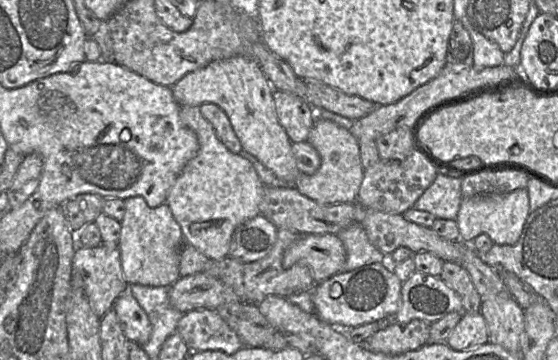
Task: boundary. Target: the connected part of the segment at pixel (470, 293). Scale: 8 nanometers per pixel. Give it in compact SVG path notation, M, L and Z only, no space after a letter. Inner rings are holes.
M444 262L440 278L460 296L463 313L480 311L482 298L475 289L468 272L461 265Z

